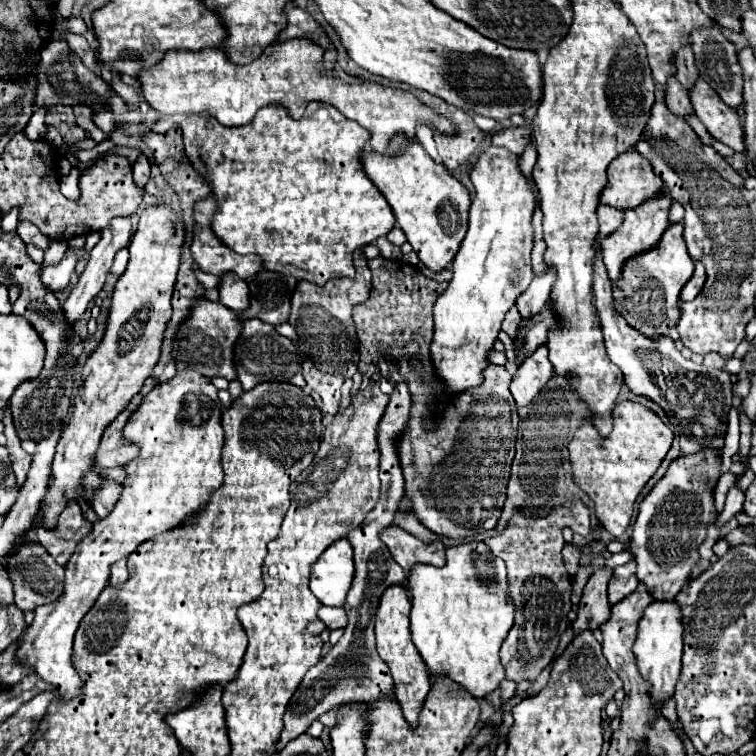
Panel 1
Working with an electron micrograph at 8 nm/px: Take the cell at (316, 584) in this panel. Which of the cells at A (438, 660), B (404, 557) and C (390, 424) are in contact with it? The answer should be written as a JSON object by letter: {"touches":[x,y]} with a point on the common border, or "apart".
{"A":"apart","B":"apart","C":{"touches":[353,570]}}

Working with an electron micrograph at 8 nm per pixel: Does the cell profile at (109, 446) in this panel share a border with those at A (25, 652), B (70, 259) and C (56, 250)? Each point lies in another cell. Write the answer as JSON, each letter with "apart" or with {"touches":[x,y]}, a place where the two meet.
{"A":{"touches":[129,442]},"B":"apart","C":"apart"}

